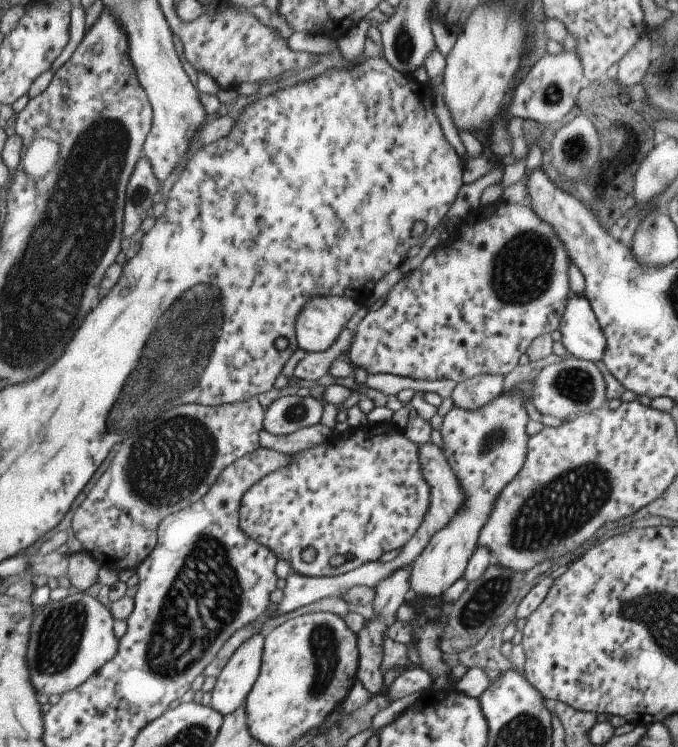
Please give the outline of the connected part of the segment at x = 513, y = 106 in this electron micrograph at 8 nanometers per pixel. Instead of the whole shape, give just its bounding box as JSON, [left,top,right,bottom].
[507,49,585,123]

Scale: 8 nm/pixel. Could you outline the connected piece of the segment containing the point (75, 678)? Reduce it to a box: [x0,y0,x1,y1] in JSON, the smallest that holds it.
[26,591,119,695]

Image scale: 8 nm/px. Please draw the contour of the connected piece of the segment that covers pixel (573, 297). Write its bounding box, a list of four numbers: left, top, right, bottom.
[558,291,607,363]

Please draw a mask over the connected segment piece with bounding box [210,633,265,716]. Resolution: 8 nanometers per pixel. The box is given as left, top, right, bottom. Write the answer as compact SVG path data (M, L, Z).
M254 633L233 652L218 674L210 704L222 716L234 712L247 701L259 675L264 643L265 636Z

